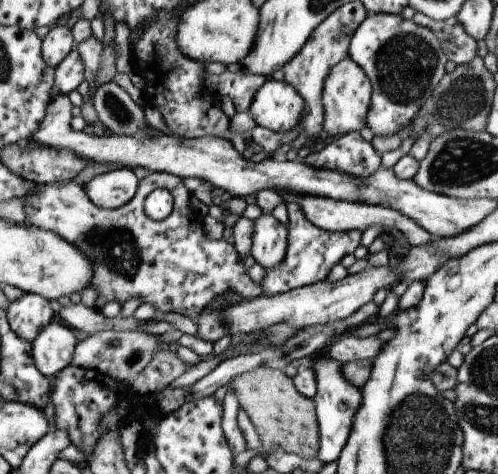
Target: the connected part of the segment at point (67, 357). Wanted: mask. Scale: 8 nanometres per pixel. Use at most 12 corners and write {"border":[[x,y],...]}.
{"border":[[54,317],[30,343],[49,378],[69,365],[77,343]]}

